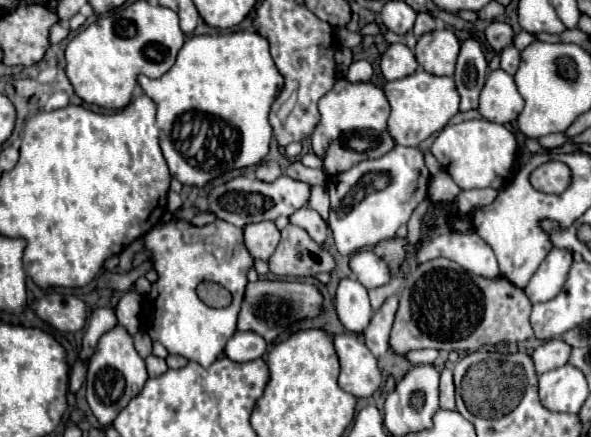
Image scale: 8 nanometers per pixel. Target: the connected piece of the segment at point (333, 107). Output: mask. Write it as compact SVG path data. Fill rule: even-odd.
M337 79L335 87L319 101L319 113L321 113L321 121L315 127L311 141L313 141L315 155L323 157L327 145L343 131L353 131L353 129L385 131L387 129L387 117L391 113L391 105L389 105L383 89L373 85L371 81L351 83L347 79Z

